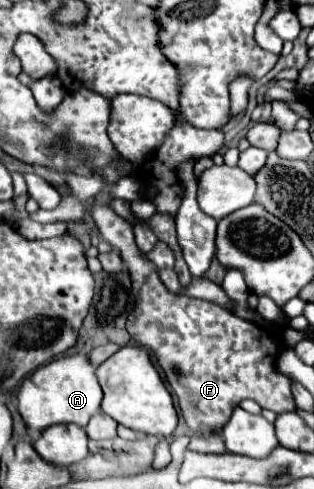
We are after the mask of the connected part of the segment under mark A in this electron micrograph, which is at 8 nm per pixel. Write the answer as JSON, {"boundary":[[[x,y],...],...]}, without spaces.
{"boundary":[[[88,354],[62,356],[40,368],[36,368],[20,386],[18,410],[28,428],[46,430],[54,424],[78,424],[86,426],[88,420],[100,410],[102,388],[96,378],[96,368],[88,360]]]}

